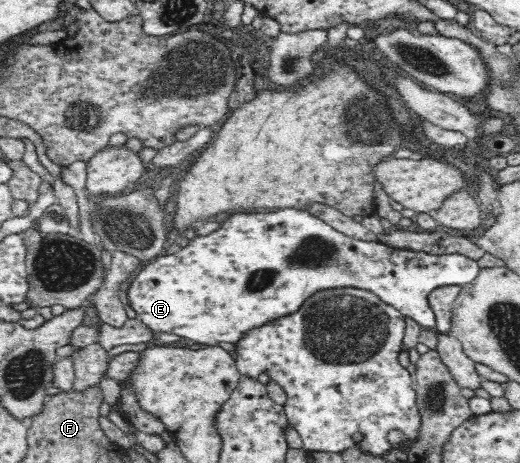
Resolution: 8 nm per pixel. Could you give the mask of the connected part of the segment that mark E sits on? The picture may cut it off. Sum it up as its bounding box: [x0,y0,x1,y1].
[125,208,480,346]

